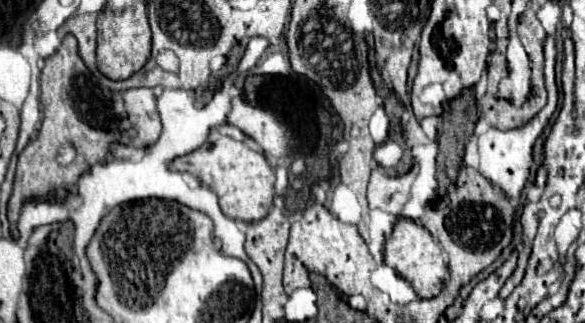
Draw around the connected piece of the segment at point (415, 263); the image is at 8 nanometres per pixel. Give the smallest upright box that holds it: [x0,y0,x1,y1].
[384,217,448,299]

